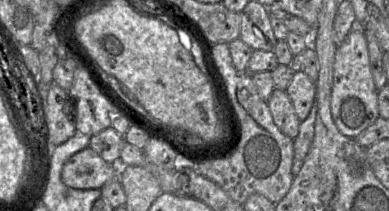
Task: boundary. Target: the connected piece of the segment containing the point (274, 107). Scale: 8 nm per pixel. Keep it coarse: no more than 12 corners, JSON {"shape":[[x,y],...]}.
{"shape":[[275,88],[267,104],[277,128],[295,139],[300,120],[287,93]]}

